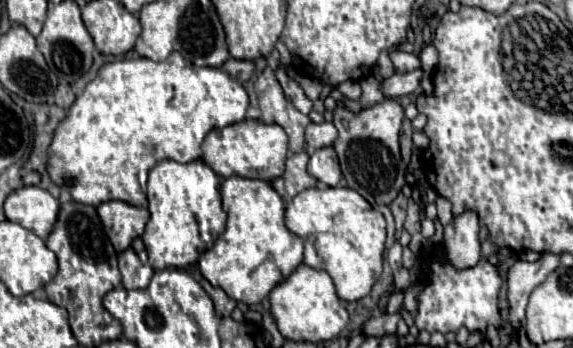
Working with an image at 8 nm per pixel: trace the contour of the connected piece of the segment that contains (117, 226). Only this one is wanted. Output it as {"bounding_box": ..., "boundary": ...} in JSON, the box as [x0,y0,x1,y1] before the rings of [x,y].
{"bounding_box":[97,200,149,252],"boundary":[[[117,200],[103,202],[97,208],[97,214],[117,252],[127,250],[131,242],[143,234],[143,228],[149,220],[147,208],[137,208],[127,202],[117,202]]]}

